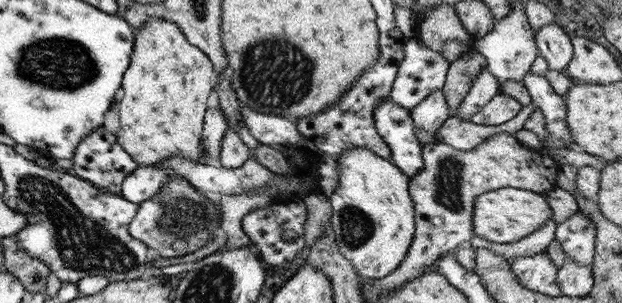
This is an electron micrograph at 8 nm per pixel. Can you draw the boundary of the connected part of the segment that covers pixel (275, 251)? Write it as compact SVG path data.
M301 199L285 200L259 210L251 210L243 216L241 229L257 247L263 261L271 265L280 265L283 262L291 262L303 250L305 218L307 213Z

